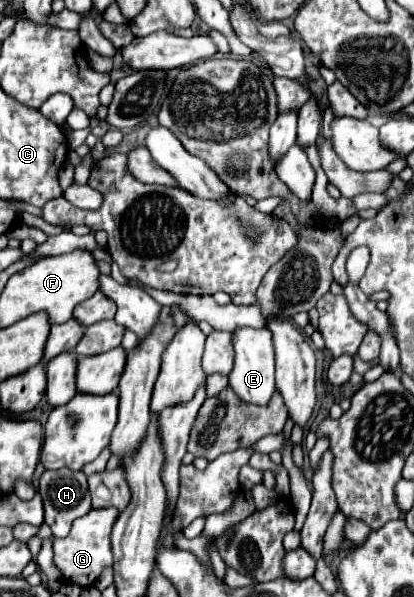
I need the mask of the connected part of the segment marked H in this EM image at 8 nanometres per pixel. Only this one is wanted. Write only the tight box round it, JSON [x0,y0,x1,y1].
[39,471,91,537]

